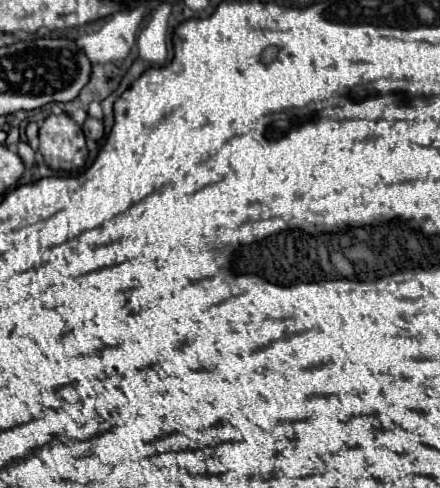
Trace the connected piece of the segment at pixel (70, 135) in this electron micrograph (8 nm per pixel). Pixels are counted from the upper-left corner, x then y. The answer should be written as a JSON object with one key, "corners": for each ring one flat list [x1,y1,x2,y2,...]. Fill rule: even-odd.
{"corners":[[66,114,48,116,40,128,40,154,52,170,80,170,88,158,82,128]]}

